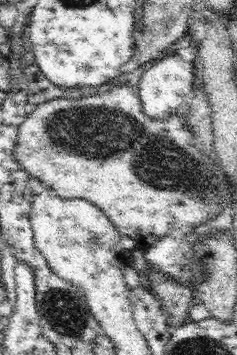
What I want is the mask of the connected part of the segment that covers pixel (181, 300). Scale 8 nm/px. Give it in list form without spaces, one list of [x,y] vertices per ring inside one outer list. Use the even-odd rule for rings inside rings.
[[[138,247],[127,253],[129,264],[140,275],[145,275],[150,281],[153,295],[158,297],[162,312],[166,316],[168,331],[172,331],[186,322],[190,322],[188,307],[194,300],[193,289],[189,285],[176,282],[157,268],[149,264],[144,249]]]

